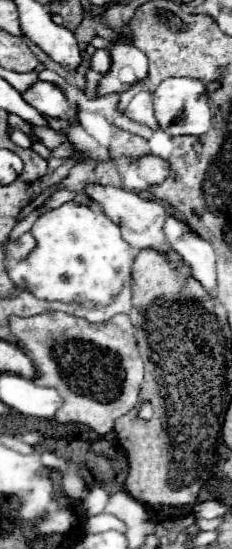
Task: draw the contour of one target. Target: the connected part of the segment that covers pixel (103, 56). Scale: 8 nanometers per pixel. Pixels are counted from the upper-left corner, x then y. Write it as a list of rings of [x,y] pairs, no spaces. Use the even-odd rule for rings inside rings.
[[[98,49],[94,55],[92,55],[92,69],[98,71],[98,73],[106,73],[110,71],[110,55],[104,51],[104,49]]]

